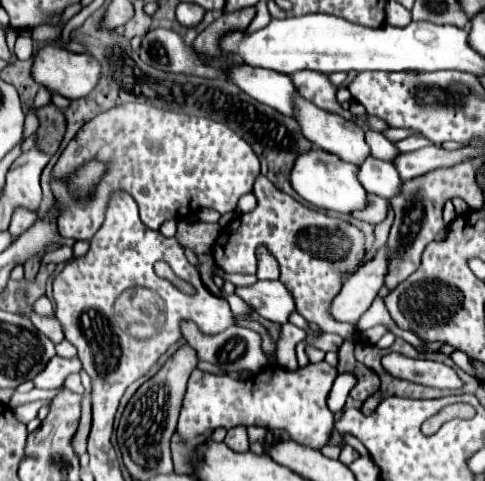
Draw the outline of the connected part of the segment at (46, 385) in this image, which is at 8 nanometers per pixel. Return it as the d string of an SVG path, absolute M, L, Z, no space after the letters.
M55 355L47 367L35 377L35 387L39 389L57 389L63 385L63 381L71 375L71 373L79 373L81 371L81 361L77 357L71 359L63 359L59 355Z

